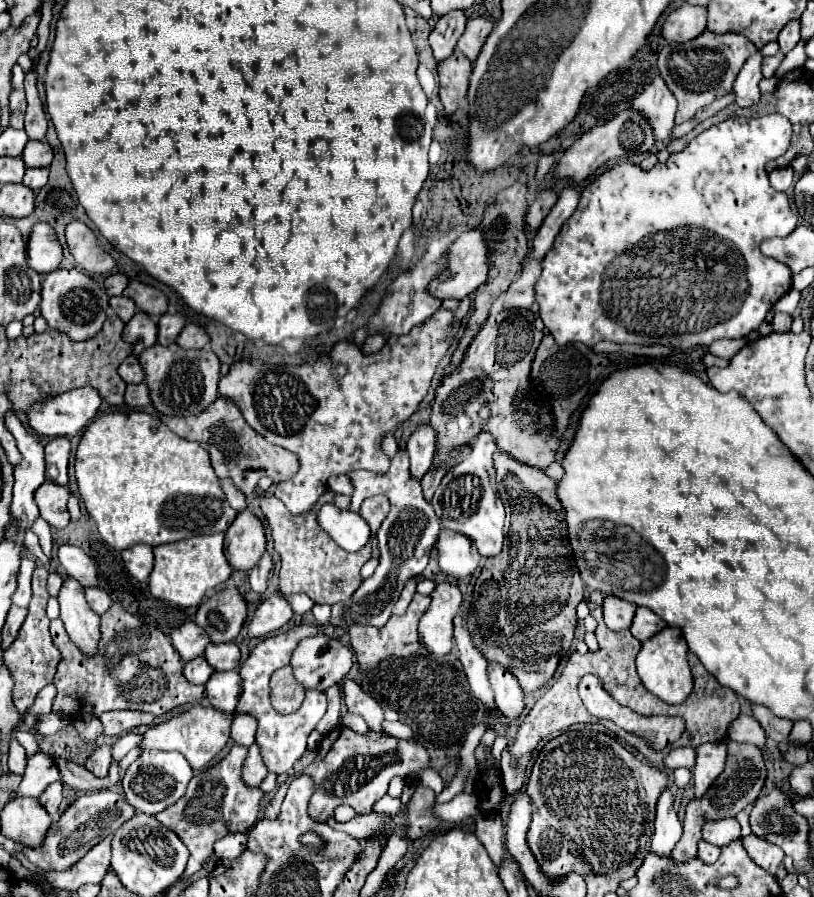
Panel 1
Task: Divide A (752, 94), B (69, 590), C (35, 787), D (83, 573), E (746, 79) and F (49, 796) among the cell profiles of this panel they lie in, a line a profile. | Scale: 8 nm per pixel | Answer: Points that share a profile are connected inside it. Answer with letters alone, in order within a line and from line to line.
A E
B
C
D
F

